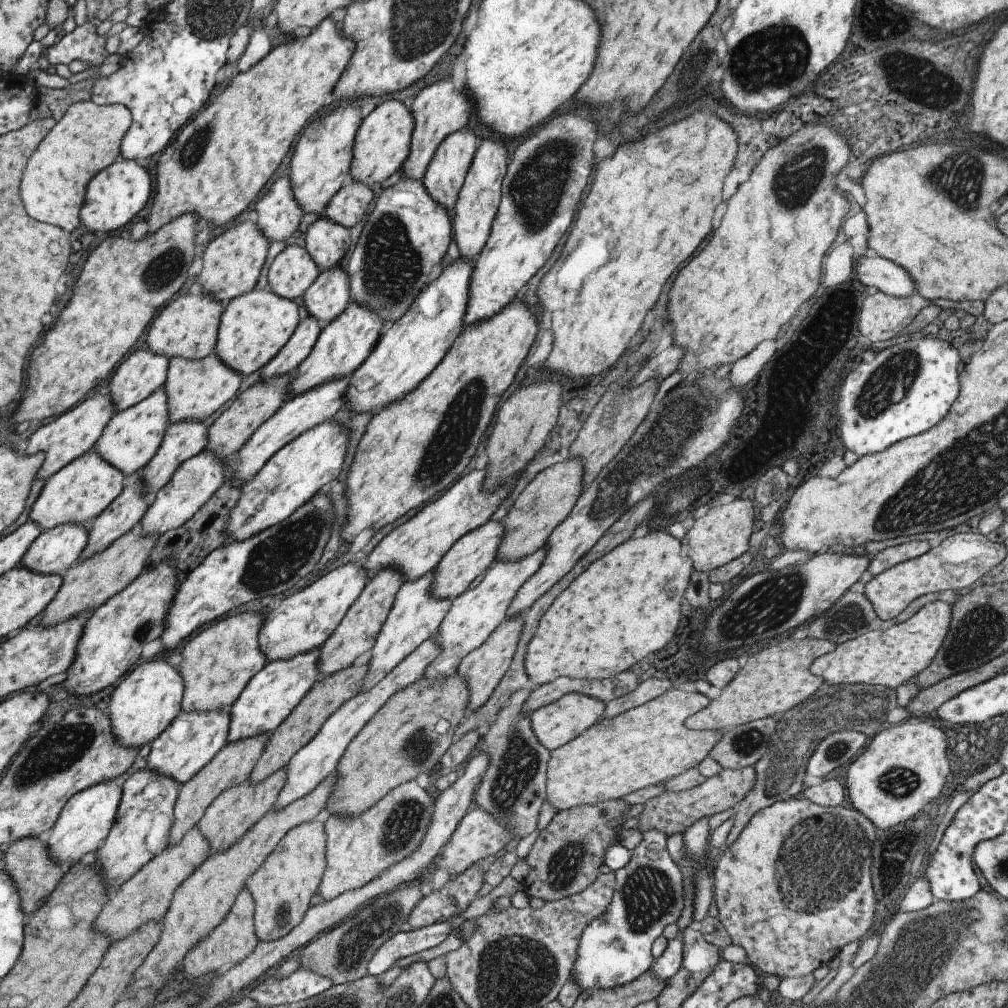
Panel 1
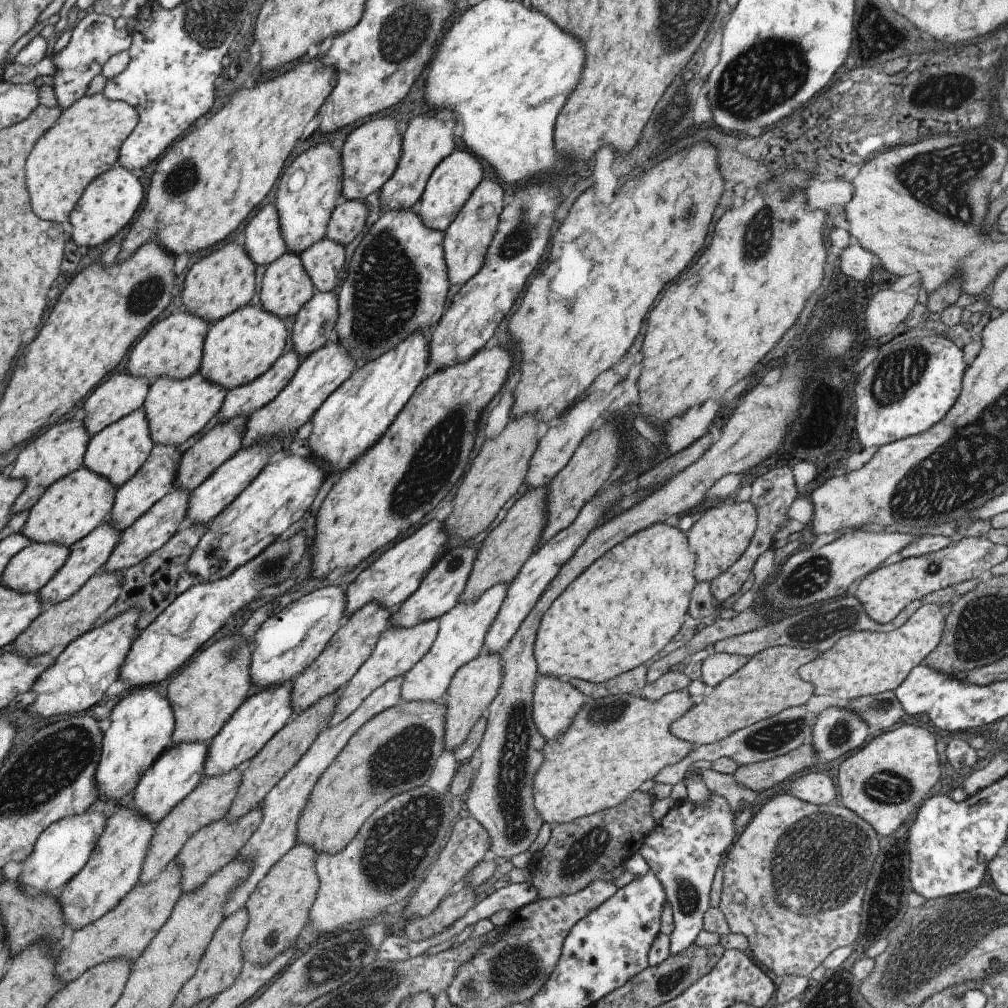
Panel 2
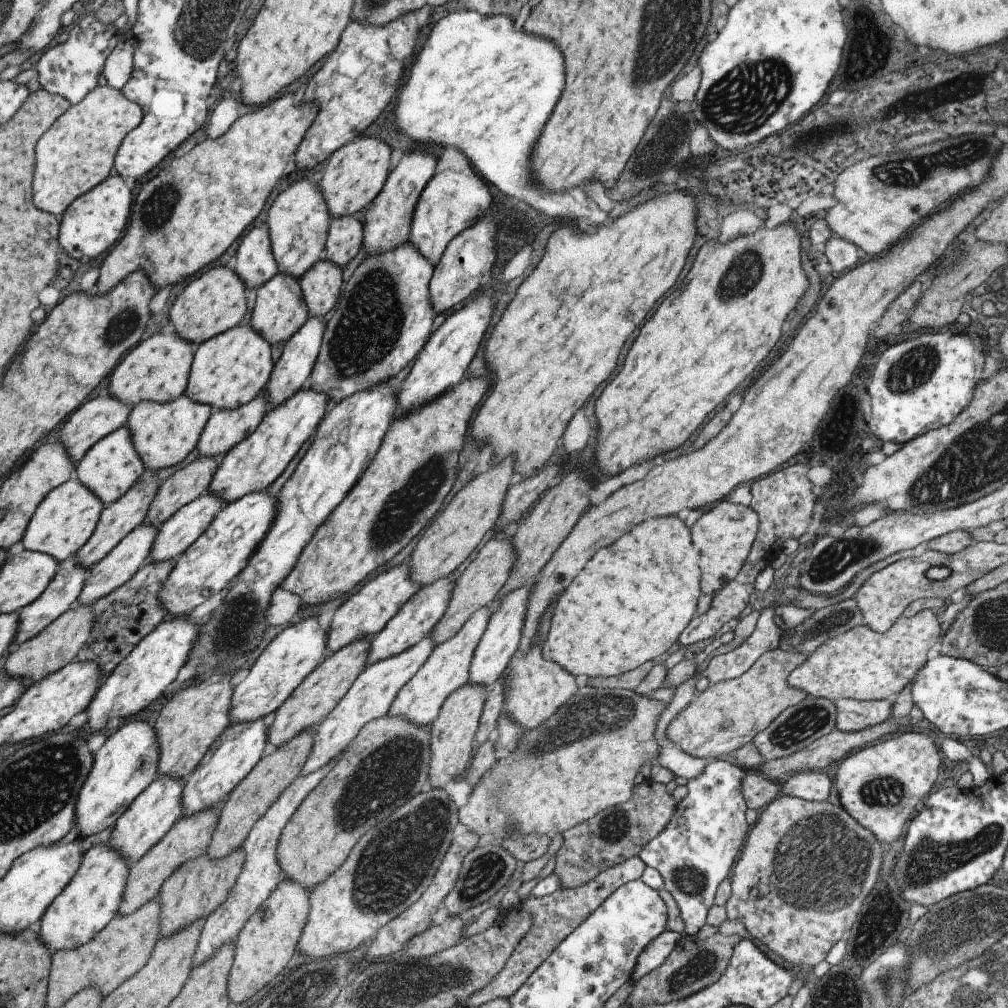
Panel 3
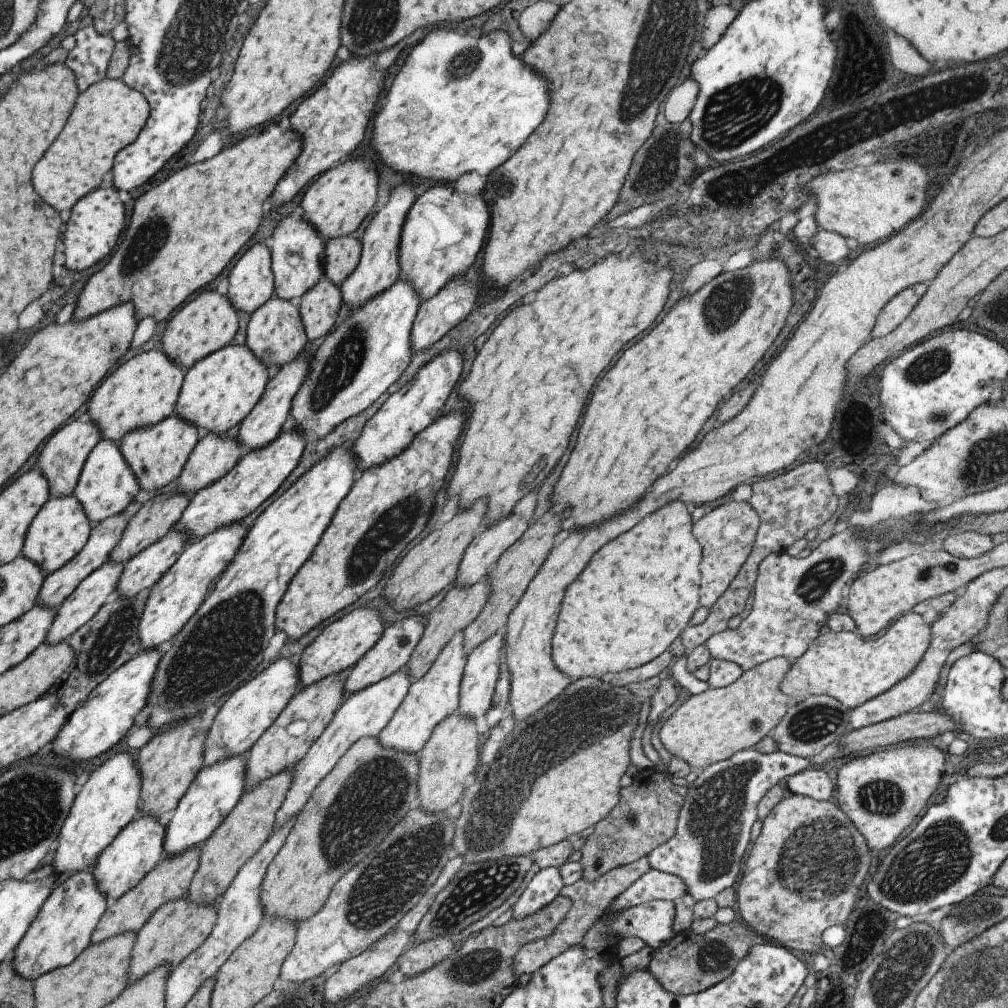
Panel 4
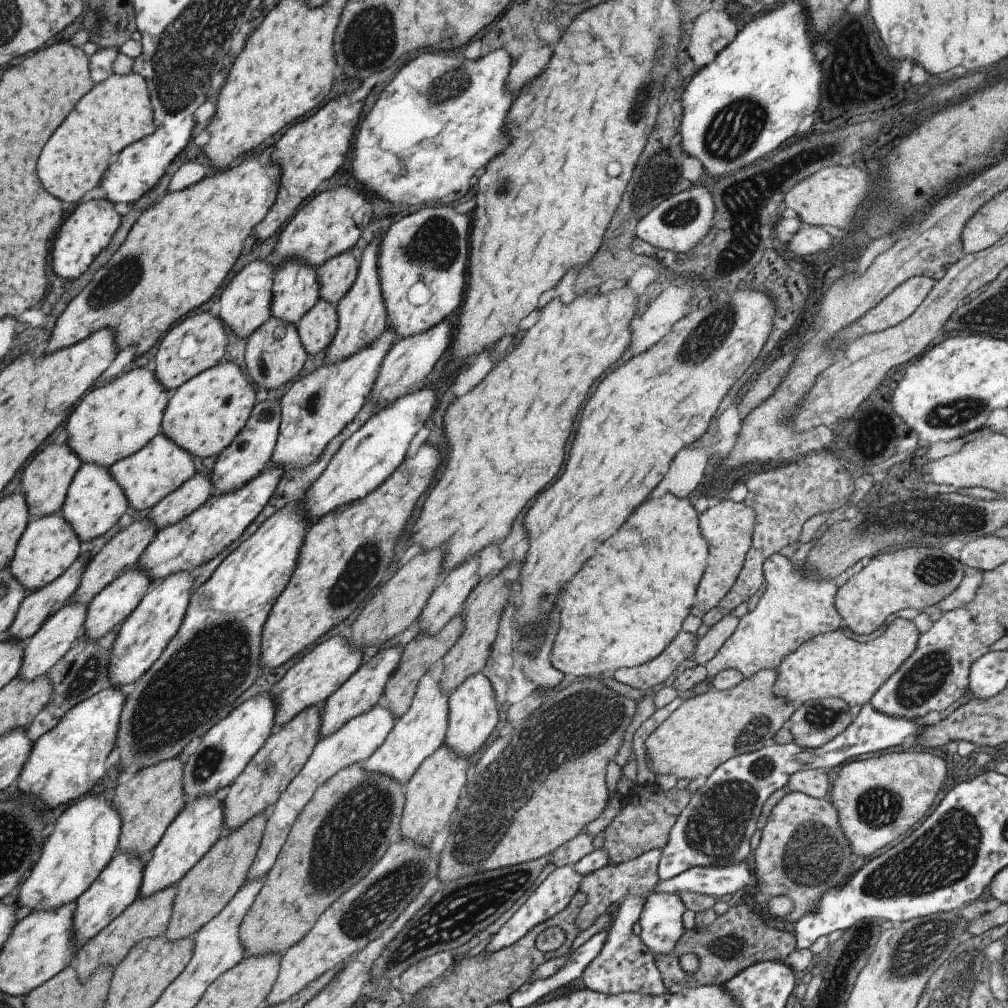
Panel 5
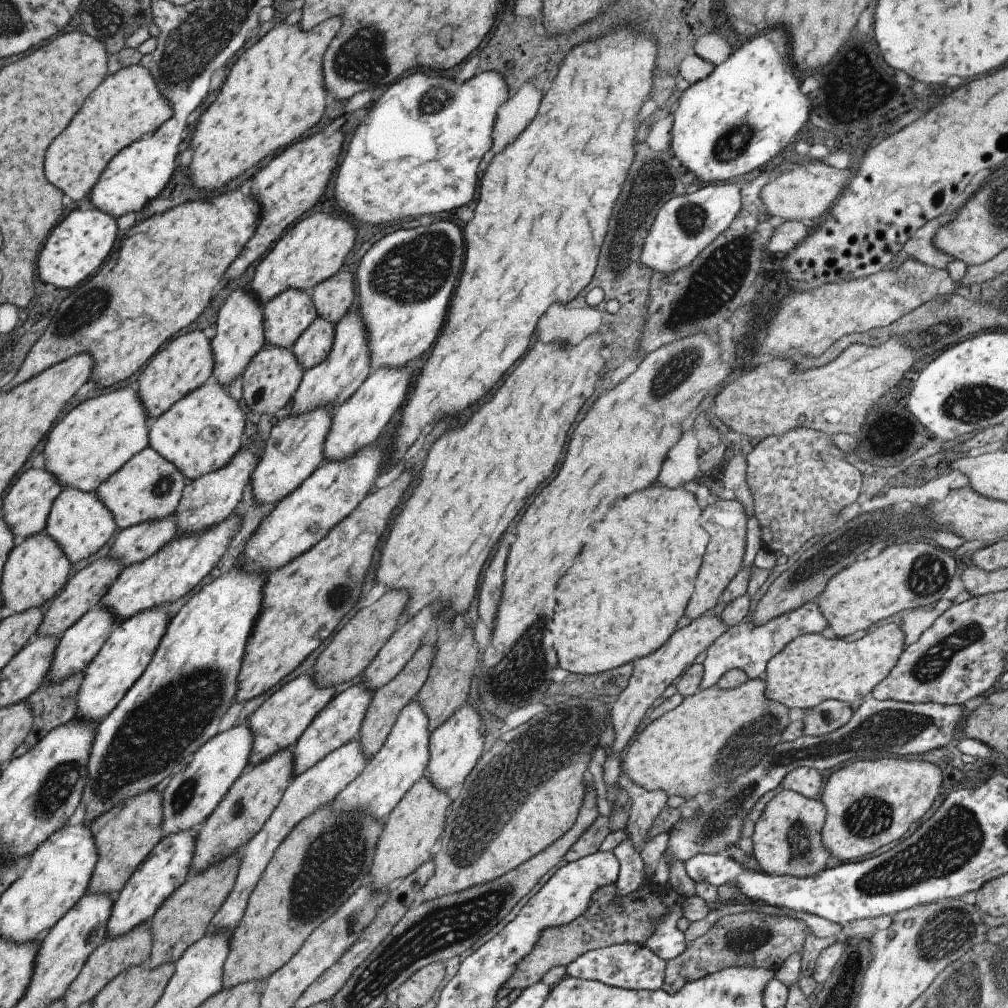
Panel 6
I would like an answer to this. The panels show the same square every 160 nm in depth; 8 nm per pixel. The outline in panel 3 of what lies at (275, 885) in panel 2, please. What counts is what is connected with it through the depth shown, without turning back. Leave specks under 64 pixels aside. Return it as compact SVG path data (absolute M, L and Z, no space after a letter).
M280 879L273 892L259 908L248 918L234 940L234 951L231 968L227 973L226 997L233 1004L241 1004L267 986L291 960L310 904L309 893L297 883Z

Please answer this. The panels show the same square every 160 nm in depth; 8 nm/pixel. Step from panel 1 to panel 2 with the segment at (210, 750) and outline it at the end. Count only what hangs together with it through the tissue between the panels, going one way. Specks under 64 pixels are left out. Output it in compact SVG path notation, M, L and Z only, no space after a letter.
M179 742L179 744L169 745L155 758L155 762L145 770L136 783L133 796L131 796L131 806L155 825L173 806L177 806L177 802L184 800L185 796L197 786L202 778L207 750L209 750L207 742L205 744Z

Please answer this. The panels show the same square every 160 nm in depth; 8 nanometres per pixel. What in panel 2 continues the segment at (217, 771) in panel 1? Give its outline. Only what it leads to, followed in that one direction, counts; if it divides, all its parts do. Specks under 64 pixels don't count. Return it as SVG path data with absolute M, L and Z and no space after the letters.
M249 760L241 762L237 768L225 772L225 774L201 778L197 786L185 796L185 799L177 802L177 806L173 806L154 825L153 838L149 842L147 854L143 858L143 866L141 866L141 874L139 874L138 882L147 884L149 880L156 878L161 874L161 870L167 866L167 862L176 858L176 855L181 851L183 844L185 844L189 836L193 836L199 828L209 826L209 824L217 822L219 818L224 818L237 792L239 782L241 782L241 774L243 774L243 770L247 766L249 766Z

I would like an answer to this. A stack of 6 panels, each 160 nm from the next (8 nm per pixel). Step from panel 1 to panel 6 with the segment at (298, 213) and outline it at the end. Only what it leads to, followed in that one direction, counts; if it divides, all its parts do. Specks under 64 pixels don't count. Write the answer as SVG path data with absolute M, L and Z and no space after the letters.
M245 289L233 291L225 300L215 320L215 334L209 340L212 352L211 377L222 387L241 376L254 354L265 344L262 329L262 304Z

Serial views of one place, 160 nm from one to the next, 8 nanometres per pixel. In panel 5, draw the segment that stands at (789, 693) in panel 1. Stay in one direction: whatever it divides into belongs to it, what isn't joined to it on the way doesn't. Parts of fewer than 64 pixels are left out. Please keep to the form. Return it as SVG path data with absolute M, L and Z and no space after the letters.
M761 669L749 678L743 678L729 690L711 689L704 694L684 700L665 720L661 722L644 741L644 754L652 762L652 772L657 775L671 775L676 780L706 779L726 760L772 745L774 734L785 726L793 714L795 705L773 696L771 686L776 679L773 669Z

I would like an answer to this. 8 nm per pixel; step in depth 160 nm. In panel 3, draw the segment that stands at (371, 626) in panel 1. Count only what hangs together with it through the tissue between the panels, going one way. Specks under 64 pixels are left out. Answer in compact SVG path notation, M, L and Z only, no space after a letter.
M372 638L353 641L337 650L336 653L329 654L323 662L320 662L305 676L297 688L283 701L283 704L272 712L266 730L268 750L278 749L306 729L314 729L333 710L333 707L349 690L355 678L365 668L367 649Z

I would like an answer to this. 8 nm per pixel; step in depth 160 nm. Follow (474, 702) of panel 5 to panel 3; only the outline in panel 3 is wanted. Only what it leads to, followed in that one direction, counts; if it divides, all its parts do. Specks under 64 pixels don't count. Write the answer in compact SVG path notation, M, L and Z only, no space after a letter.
M525 585L510 592L504 597L501 605L492 612L483 634L479 637L475 650L472 652L468 668L468 682L471 685L479 685L488 689L492 682L500 678L504 668L508 666L510 658L518 647L530 586Z

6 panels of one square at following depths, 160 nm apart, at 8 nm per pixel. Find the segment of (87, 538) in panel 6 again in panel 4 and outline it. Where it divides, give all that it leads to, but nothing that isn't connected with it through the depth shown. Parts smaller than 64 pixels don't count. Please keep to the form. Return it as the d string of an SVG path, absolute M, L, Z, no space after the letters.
M101 440L93 446L84 460L72 495L81 505L89 524L93 526L125 510L139 489L137 479L130 468L127 468L119 452L118 444Z

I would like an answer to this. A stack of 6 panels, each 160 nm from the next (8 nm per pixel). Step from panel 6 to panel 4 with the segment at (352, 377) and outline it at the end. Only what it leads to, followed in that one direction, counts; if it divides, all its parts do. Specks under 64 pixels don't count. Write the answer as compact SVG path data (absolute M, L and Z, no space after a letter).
M399 186L391 191L385 206L373 216L369 225L364 230L360 239L360 257L355 270L338 286L343 302L343 310L359 309L367 301L375 299L378 294L385 292L393 283L398 280L397 253L399 233L409 210L413 204L413 188Z

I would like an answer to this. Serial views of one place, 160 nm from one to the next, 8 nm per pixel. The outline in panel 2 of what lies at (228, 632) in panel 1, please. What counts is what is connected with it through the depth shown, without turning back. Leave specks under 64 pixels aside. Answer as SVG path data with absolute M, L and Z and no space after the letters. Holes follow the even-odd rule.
M242 635L216 636L215 639L202 646L188 663L175 670L172 674L165 696L173 710L175 718L170 745L179 742L209 743L225 725L231 714L239 708L241 702L247 698L252 688L249 680L248 644ZM235 641L241 643L239 649L233 648Z

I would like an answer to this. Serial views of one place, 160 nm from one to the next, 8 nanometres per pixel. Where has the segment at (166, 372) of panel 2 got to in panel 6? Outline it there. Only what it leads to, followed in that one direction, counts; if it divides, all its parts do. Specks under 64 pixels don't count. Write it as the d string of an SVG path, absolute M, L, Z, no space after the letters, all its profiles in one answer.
M123 388L87 399L69 410L47 434L43 469L61 487L90 493L147 444L147 418L136 388Z

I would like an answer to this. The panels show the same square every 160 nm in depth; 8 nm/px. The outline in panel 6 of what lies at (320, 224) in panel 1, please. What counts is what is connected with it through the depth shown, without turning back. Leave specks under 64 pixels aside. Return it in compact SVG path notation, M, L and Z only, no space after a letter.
M316 316L290 346L291 354L303 370L317 366L326 359L334 339L334 327L329 320Z

